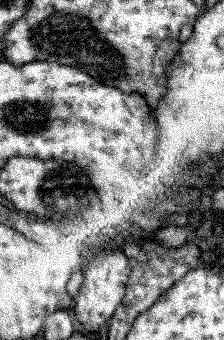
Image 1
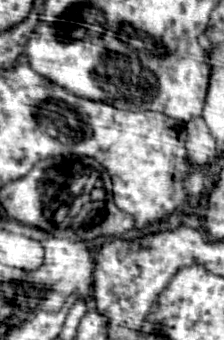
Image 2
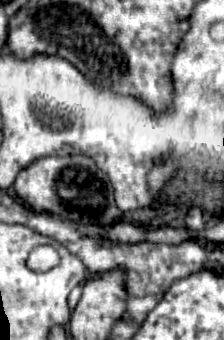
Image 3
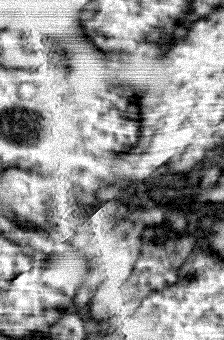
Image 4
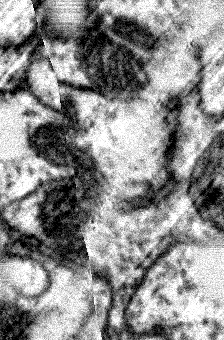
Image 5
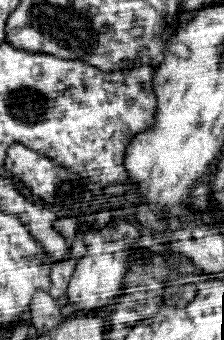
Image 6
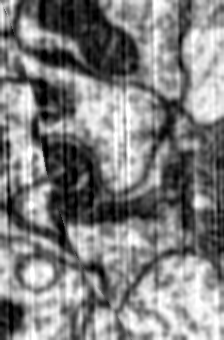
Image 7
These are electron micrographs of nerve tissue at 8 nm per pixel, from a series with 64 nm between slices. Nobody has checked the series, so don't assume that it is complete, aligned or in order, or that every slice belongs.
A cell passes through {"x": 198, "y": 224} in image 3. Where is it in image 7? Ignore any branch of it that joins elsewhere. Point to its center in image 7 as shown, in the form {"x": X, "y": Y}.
{"x": 61, "y": 172}

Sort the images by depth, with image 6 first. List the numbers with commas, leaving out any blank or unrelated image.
6, 4, 1, 3, 7, 5, 2

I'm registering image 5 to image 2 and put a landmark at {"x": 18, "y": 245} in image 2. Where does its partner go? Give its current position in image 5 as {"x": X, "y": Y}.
{"x": 20, "y": 262}

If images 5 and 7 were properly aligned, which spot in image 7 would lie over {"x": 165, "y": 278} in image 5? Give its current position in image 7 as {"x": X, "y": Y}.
{"x": 158, "y": 285}

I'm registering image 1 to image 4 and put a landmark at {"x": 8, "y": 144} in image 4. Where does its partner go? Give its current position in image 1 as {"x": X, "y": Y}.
{"x": 8, "y": 131}

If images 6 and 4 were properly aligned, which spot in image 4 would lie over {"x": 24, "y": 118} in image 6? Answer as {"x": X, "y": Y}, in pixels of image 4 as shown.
{"x": 11, "y": 136}

